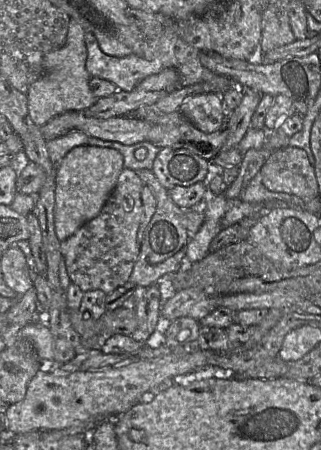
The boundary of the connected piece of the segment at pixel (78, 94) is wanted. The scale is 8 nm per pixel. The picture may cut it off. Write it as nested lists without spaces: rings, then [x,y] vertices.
[[[71,18],[65,45],[44,56],[44,73],[40,79],[30,85],[26,94],[29,115],[36,126],[41,127],[65,112],[85,110],[97,101],[89,85],[91,75],[86,69],[86,33],[85,28]]]

